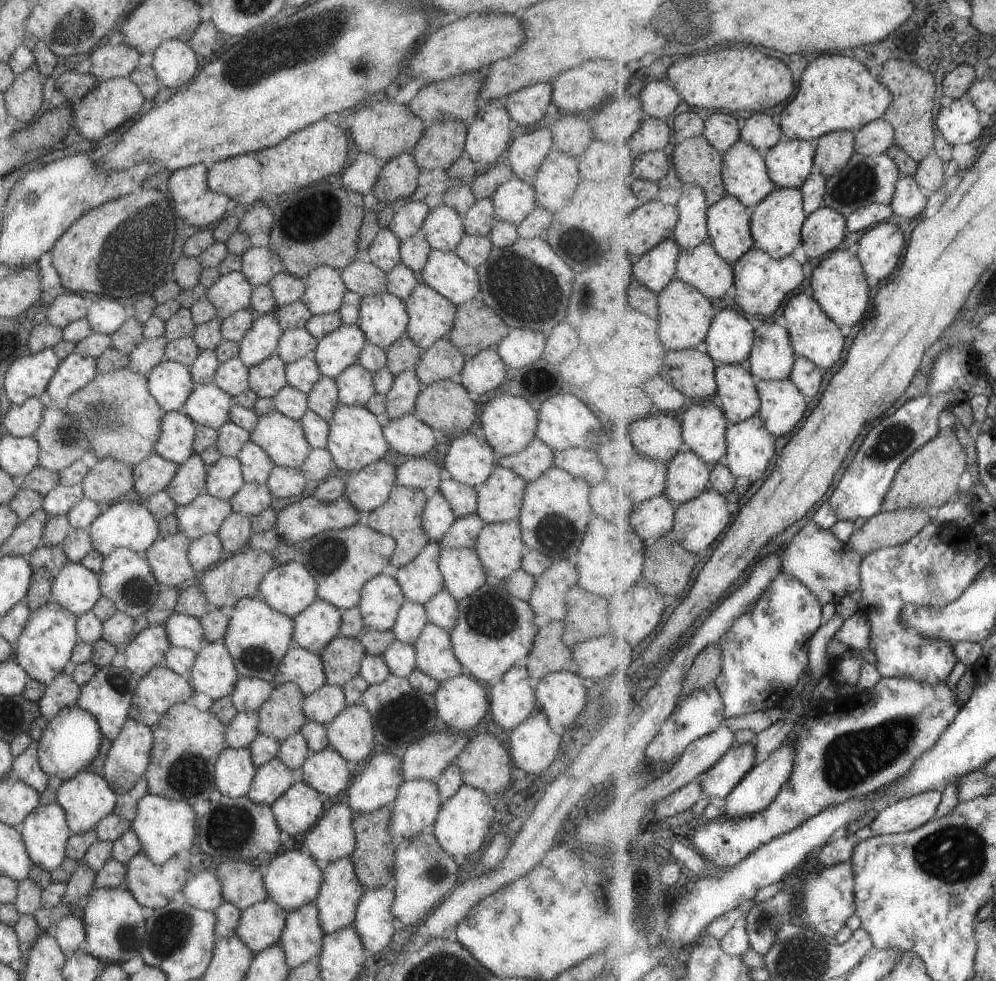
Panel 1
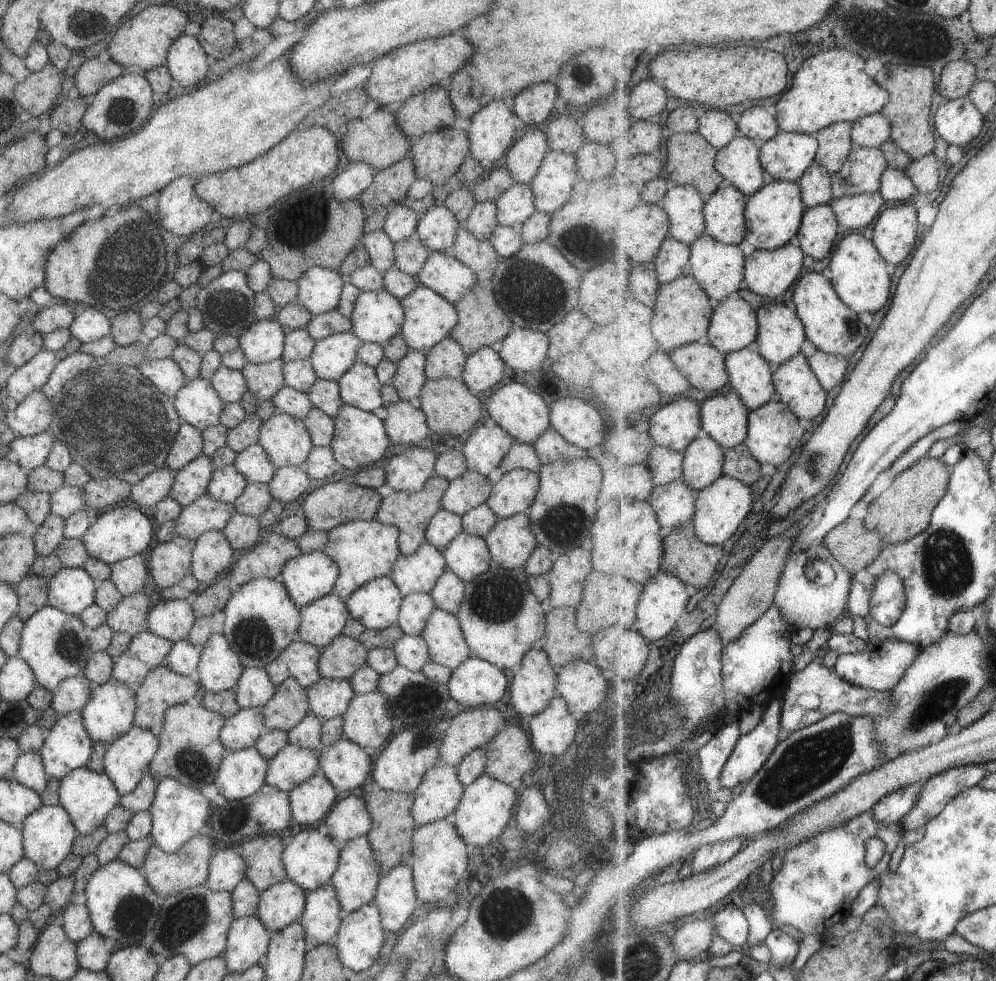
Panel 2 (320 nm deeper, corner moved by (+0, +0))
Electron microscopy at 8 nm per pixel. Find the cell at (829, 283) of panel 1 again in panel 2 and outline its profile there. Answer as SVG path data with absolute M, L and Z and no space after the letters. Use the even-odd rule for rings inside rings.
M848 234L838 244L833 252L826 273L833 286L839 293L841 300L845 301L855 312L879 312L891 300L891 274L887 270L887 261L879 252L873 239L863 234Z

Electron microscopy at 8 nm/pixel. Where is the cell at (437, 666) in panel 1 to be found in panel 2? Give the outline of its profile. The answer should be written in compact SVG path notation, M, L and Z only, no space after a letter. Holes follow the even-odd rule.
M435 607L427 617L421 638L428 648L428 660L449 670L461 664L469 651L454 614Z

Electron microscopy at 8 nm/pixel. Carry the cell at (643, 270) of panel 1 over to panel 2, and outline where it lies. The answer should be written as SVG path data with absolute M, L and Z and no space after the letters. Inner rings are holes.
M675 237L663 240L661 250L654 260L661 284L676 281L680 276L690 273L692 248Z

